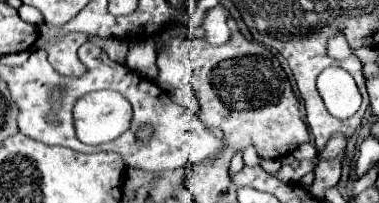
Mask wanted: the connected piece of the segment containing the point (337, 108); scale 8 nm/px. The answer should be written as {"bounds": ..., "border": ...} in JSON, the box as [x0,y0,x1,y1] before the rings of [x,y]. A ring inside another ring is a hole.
{"bounds":[317,67,361,119],"border":[[[327,67],[317,77],[319,95],[327,111],[337,119],[349,119],[361,105],[361,93],[353,77],[341,67]]]}

